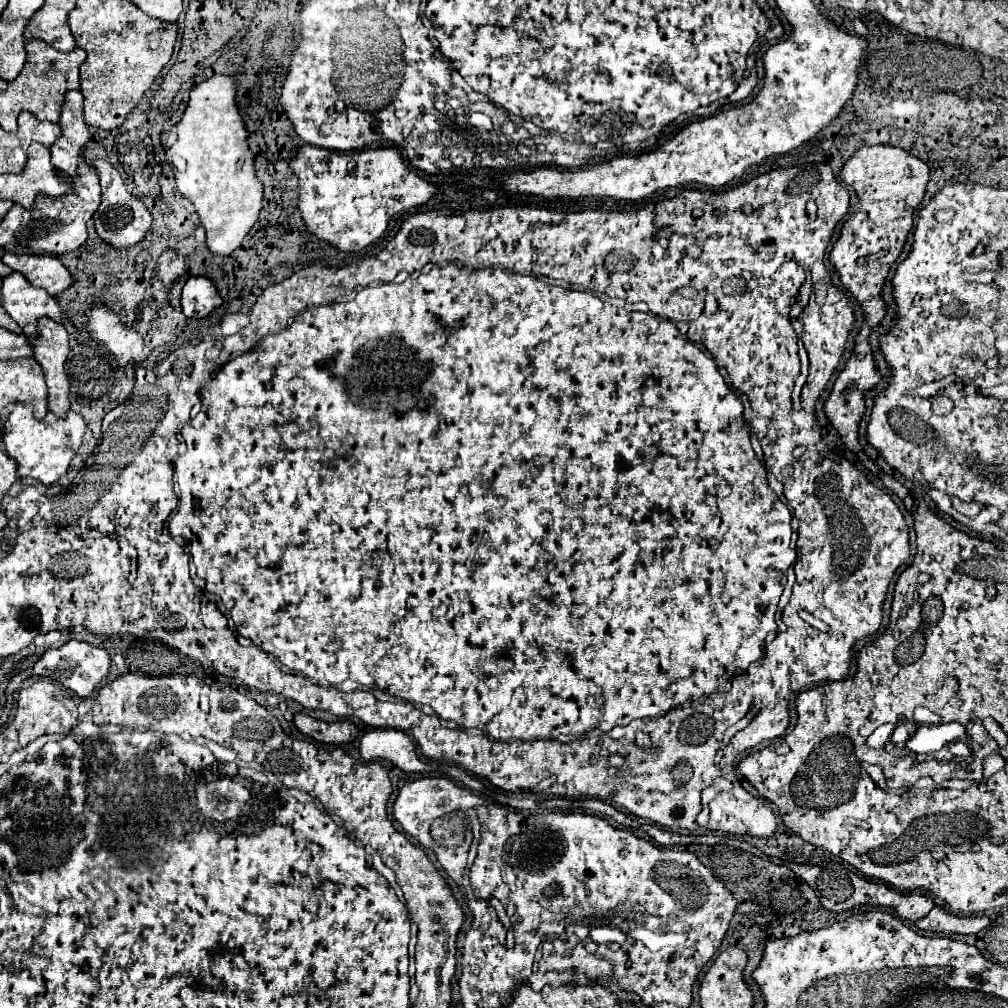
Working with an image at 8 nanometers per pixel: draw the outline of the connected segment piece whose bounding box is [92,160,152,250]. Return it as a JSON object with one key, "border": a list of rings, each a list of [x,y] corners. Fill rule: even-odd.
{"border":[[[94,160],[92,166],[96,168],[96,172],[100,176],[100,186],[102,186],[102,202],[100,202],[98,210],[94,212],[94,224],[96,224],[98,236],[118,250],[136,246],[138,242],[142,242],[146,238],[146,232],[150,230],[150,224],[152,224],[152,214],[148,212],[148,208],[144,206],[144,202],[140,198],[136,198],[128,192],[122,176],[110,162]]]}

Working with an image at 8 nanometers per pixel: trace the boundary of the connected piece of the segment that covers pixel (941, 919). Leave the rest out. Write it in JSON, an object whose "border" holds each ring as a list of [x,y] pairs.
{"border":[[[932,908],[928,918],[918,920],[916,926],[924,932],[938,934],[978,934],[980,930],[990,926],[990,918],[986,916],[954,916],[944,908]]]}

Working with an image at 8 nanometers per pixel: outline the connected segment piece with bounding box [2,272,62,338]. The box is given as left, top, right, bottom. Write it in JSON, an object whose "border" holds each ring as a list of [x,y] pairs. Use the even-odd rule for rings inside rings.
{"border":[[[12,272],[2,284],[2,306],[18,322],[28,338],[36,338],[36,326],[42,316],[56,322],[62,320],[62,310],[58,300],[46,290],[32,286],[22,274]]]}

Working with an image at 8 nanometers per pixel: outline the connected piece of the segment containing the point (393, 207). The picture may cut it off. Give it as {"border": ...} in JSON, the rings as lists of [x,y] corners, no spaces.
{"border":[[[302,146],[290,164],[294,164],[294,170],[298,172],[298,180],[300,180],[300,188],[302,188],[298,208],[302,212],[302,218],[304,218],[308,230],[312,230],[312,234],[316,238],[330,242],[332,246],[336,246],[342,252],[358,252],[358,250],[366,248],[368,244],[376,242],[382,236],[382,232],[386,230],[386,226],[394,214],[426,204],[436,192],[436,186],[422,180],[400,158],[396,148],[376,148],[376,150],[368,148],[362,152],[346,152],[346,160],[344,160],[344,154],[339,151],[316,146]]]}

